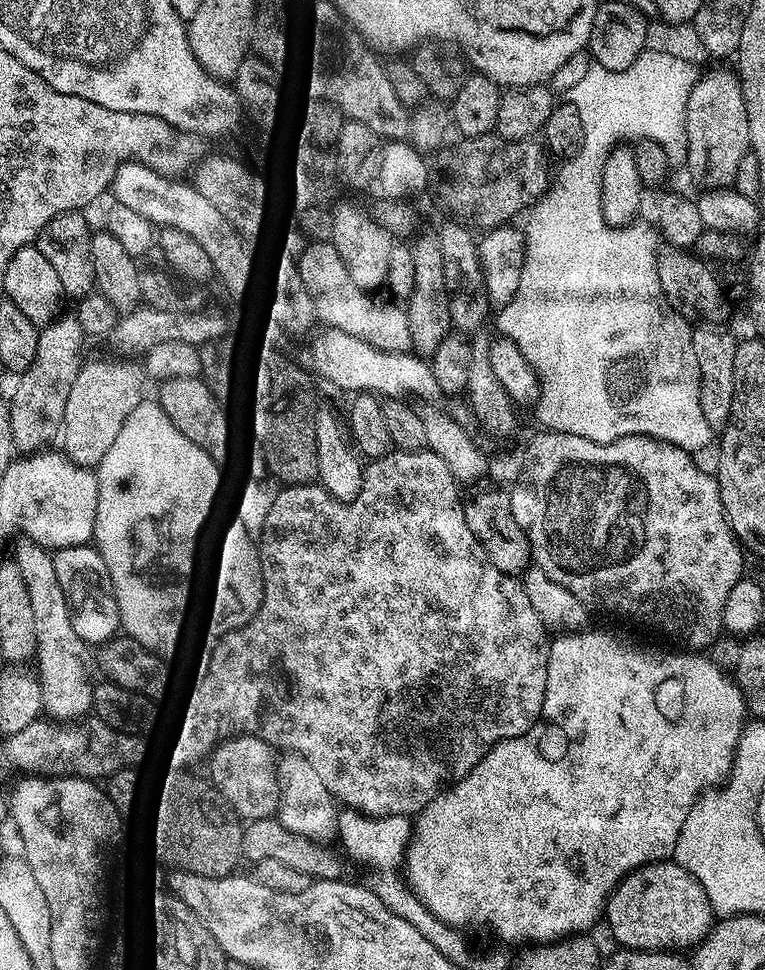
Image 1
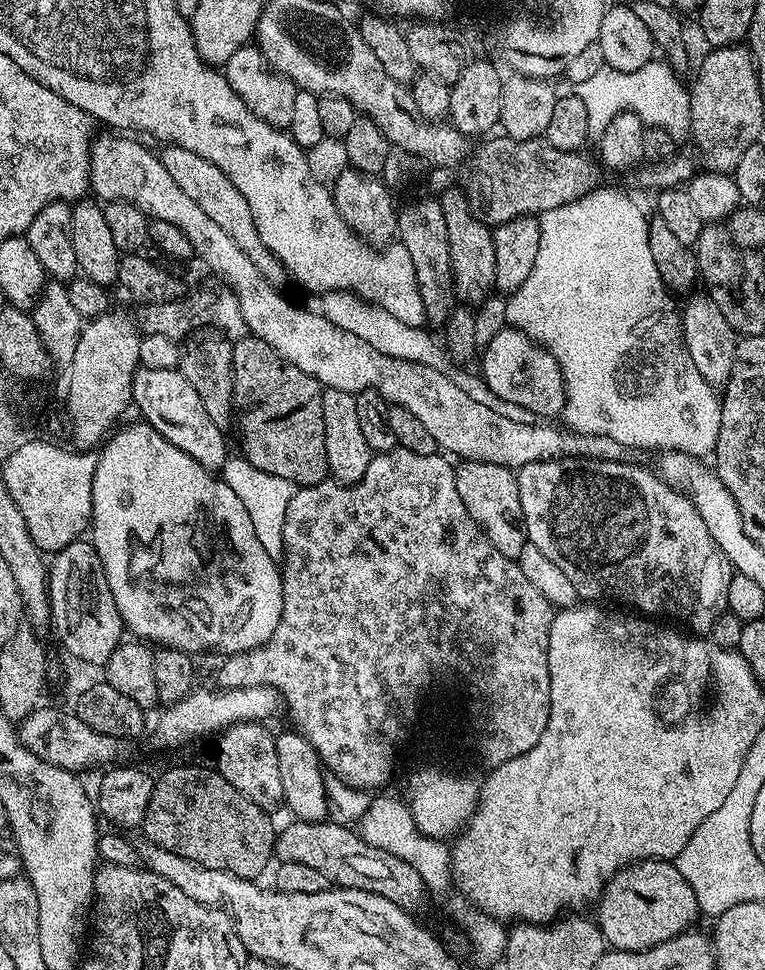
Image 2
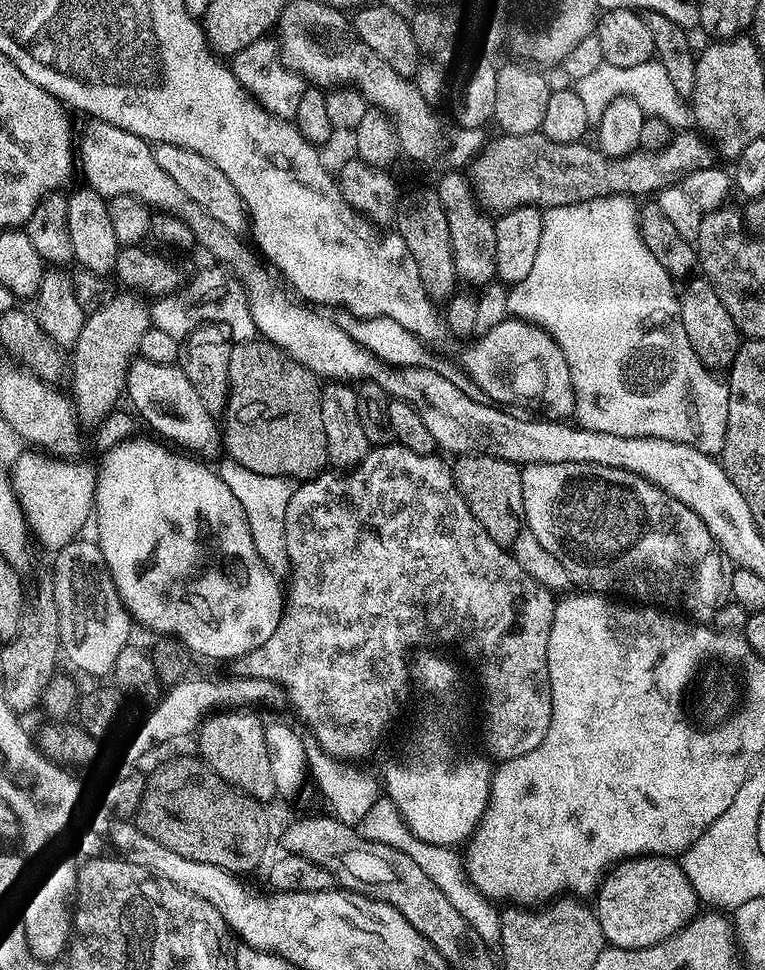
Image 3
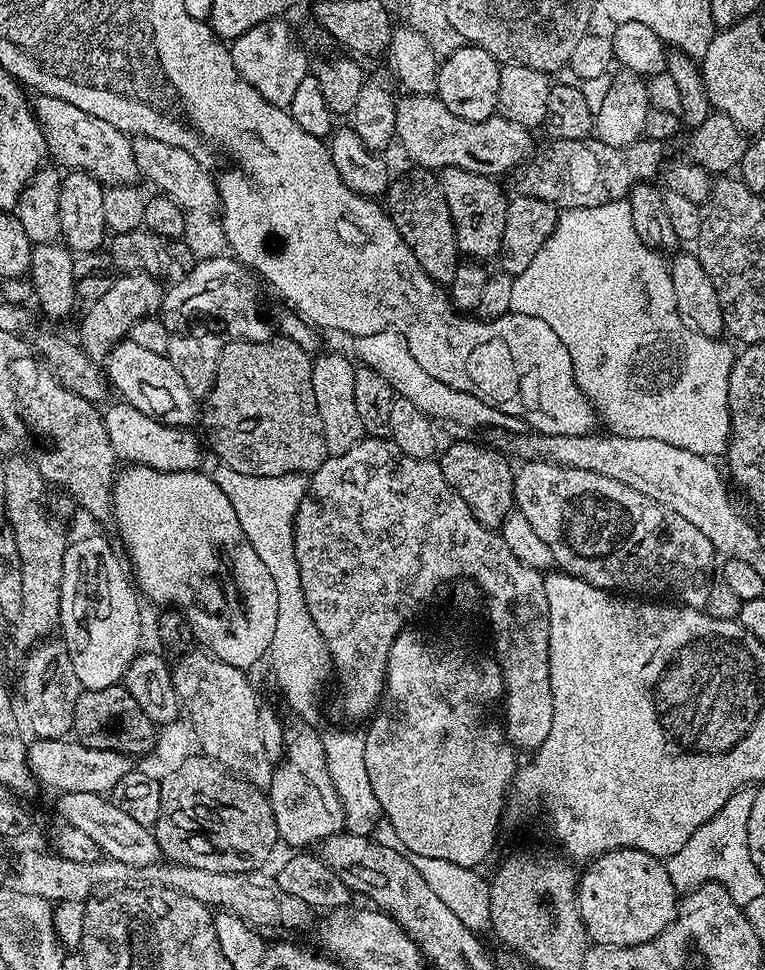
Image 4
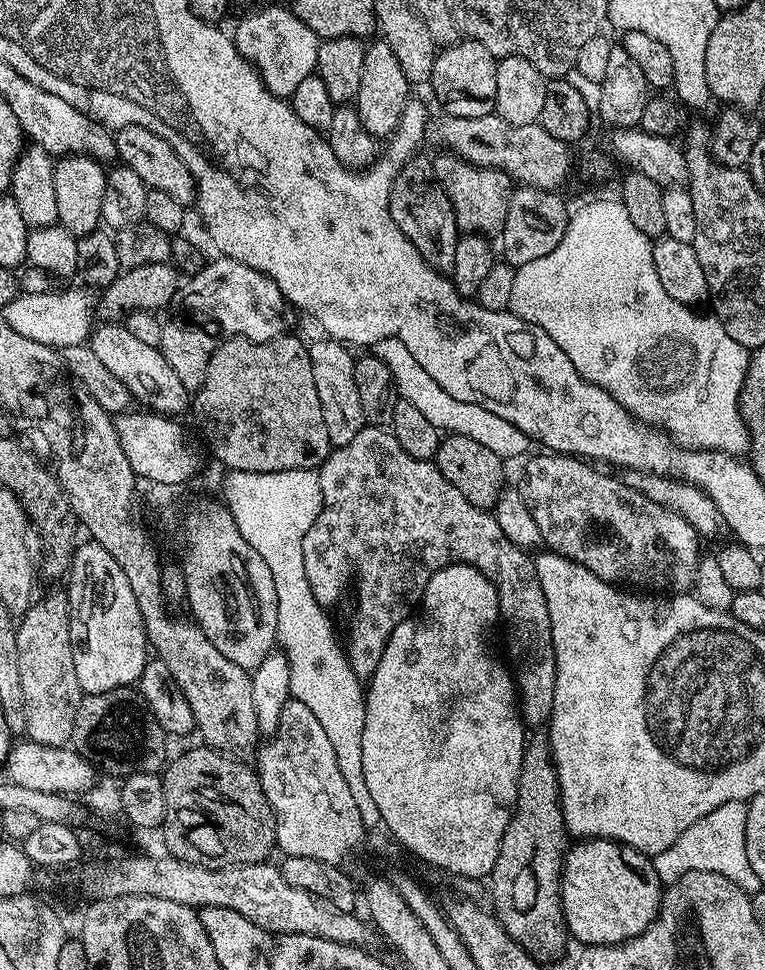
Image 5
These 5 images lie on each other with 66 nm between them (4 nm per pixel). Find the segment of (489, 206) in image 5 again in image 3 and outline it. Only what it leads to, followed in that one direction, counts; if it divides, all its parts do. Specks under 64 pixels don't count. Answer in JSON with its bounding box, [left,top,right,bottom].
[434,170,498,286]

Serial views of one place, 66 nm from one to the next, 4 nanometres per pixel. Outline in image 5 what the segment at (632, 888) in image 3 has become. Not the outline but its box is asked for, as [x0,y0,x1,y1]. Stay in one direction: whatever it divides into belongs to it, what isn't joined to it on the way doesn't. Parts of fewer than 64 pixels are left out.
[560,838,662,946]

